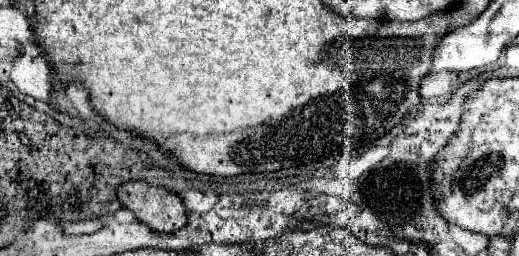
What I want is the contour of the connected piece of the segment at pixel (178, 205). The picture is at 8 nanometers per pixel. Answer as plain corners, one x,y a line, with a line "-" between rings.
126,181
118,187
118,199
142,223
160,233
172,233
188,223
184,201
166,187
146,181

